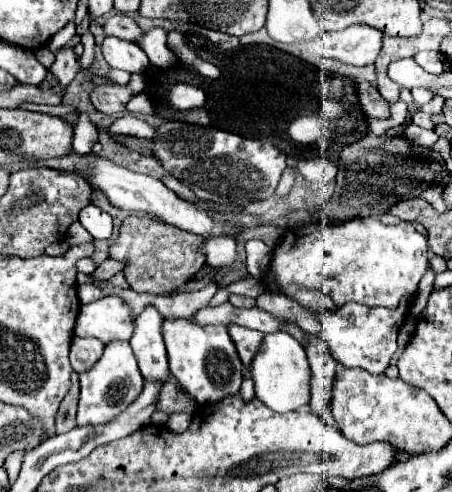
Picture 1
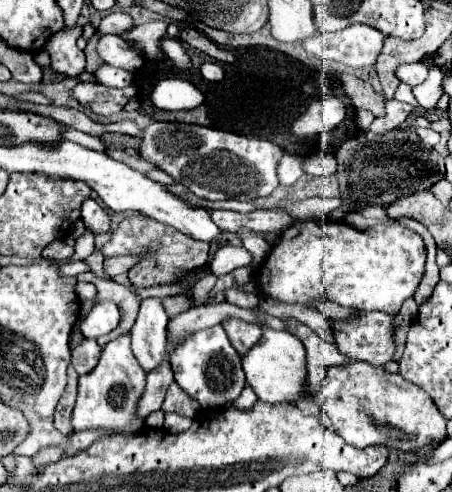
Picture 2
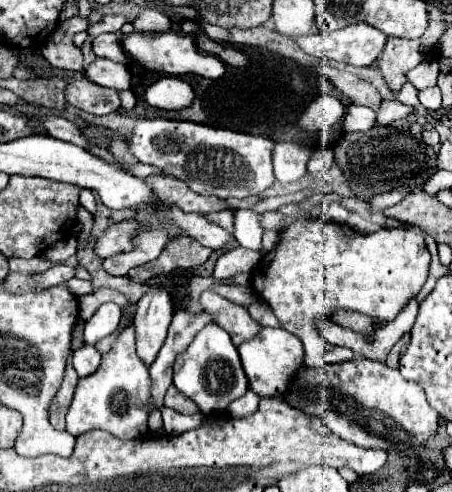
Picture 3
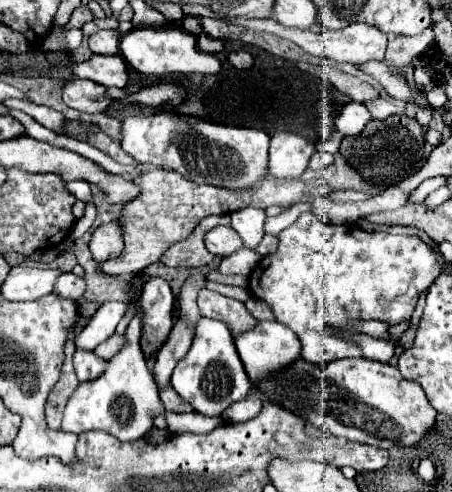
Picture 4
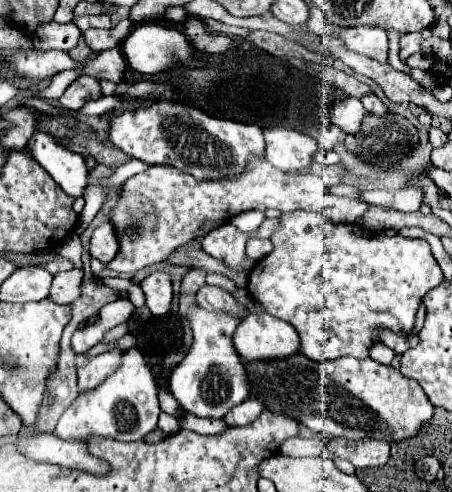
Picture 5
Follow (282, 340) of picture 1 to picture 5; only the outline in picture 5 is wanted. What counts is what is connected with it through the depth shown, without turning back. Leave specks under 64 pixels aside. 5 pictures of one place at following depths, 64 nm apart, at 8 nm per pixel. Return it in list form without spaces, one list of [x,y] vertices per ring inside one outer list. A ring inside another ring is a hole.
[[[248,314],[234,332],[234,346],[242,360],[282,360],[298,352],[298,332],[270,314]]]

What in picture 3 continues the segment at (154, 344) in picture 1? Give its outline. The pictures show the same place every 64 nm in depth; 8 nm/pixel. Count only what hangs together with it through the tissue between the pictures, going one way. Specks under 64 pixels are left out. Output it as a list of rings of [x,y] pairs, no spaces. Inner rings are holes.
[[[152,288],[152,292],[144,294],[136,306],[136,354],[146,366],[150,366],[166,340],[166,332],[174,314],[170,294],[164,288]]]

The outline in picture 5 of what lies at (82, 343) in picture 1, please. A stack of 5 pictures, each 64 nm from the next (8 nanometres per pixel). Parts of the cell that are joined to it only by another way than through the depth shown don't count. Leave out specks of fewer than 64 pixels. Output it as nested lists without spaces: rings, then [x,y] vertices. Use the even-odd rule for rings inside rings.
[[[112,350],[94,358],[86,358],[84,354],[76,354],[76,370],[78,370],[78,388],[80,392],[96,388],[106,376],[110,376],[120,364],[120,350]]]

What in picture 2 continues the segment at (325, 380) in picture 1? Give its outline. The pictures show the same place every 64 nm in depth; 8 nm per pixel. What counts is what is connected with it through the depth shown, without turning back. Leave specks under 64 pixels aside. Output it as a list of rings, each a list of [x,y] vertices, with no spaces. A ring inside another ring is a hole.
[[[286,320],[288,330],[304,344],[306,348],[306,360],[308,360],[308,382],[312,394],[318,398],[320,396],[320,386],[324,384],[326,370],[332,366],[342,366],[348,364],[350,360],[346,356],[340,356],[336,352],[334,344],[324,342],[320,336],[316,336],[310,328],[302,328],[296,324],[296,320]]]

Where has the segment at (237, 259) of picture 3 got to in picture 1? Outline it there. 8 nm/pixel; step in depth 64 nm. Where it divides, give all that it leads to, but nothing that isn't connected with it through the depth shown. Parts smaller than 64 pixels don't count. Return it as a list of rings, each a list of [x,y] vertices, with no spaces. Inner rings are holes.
[[[208,236],[200,246],[200,252],[206,256],[208,264],[216,270],[232,266],[236,260],[236,244],[234,238],[228,236]]]

